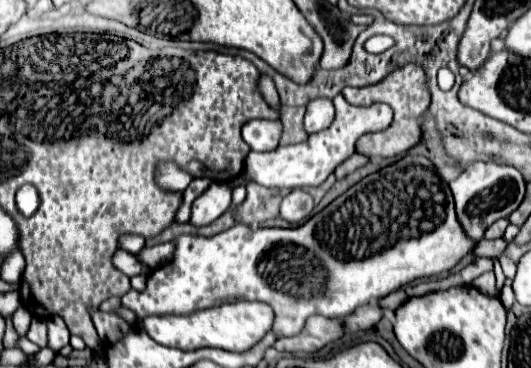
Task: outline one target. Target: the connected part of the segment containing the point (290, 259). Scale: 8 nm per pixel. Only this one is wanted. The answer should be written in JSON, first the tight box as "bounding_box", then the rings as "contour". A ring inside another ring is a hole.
{"bounding_box":[122,154,476,338],"contour":[[[406,154],[398,162],[382,168],[382,172],[362,178],[298,228],[252,230],[250,226],[236,224],[210,238],[180,236],[176,240],[174,258],[148,276],[146,290],[140,294],[136,290],[126,292],[122,302],[136,312],[138,318],[146,318],[150,314],[190,314],[236,300],[258,300],[270,304],[276,314],[272,326],[276,338],[296,336],[304,328],[308,316],[322,314],[326,318],[342,318],[358,306],[376,302],[416,278],[452,270],[474,246],[476,242],[468,238],[456,218],[452,192],[440,178],[436,166],[424,156]],[[308,276],[322,276],[324,288],[320,292],[318,286],[308,288]]]}

